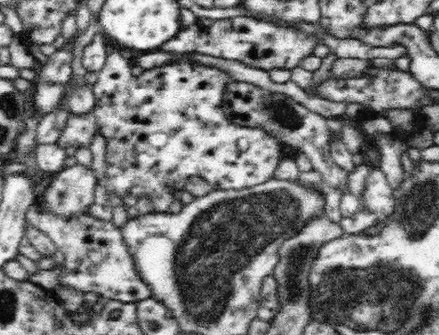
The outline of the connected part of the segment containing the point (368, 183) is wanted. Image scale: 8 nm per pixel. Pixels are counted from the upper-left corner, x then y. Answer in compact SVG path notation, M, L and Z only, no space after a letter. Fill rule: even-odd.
M370 162L369 173L363 181L363 191L359 195L360 209L382 216L393 209L391 184L381 168L373 167Z

